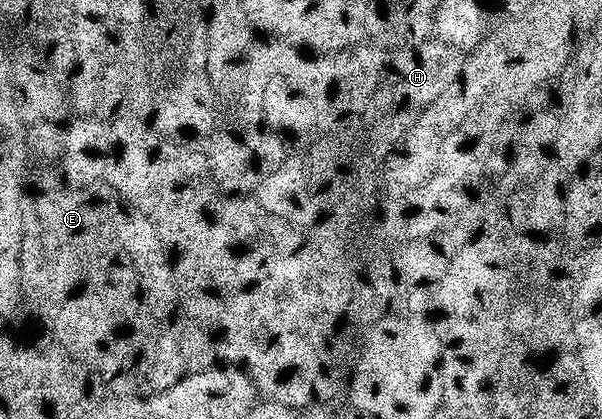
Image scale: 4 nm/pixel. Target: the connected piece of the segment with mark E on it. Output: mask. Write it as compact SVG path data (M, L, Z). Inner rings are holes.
M59 176L48 177L37 189L29 188L20 200L22 207L22 251L20 252L20 292L23 304L41 321L48 336L53 337L61 347L76 361L81 361L94 371L101 382L109 385L111 392L116 395L147 395L161 393L184 376L182 351L178 347L178 298L176 281L172 277L170 254L164 248L158 231L154 231L154 223L146 219L135 209L115 196L95 197L92 191L84 187L73 187L65 183Z

